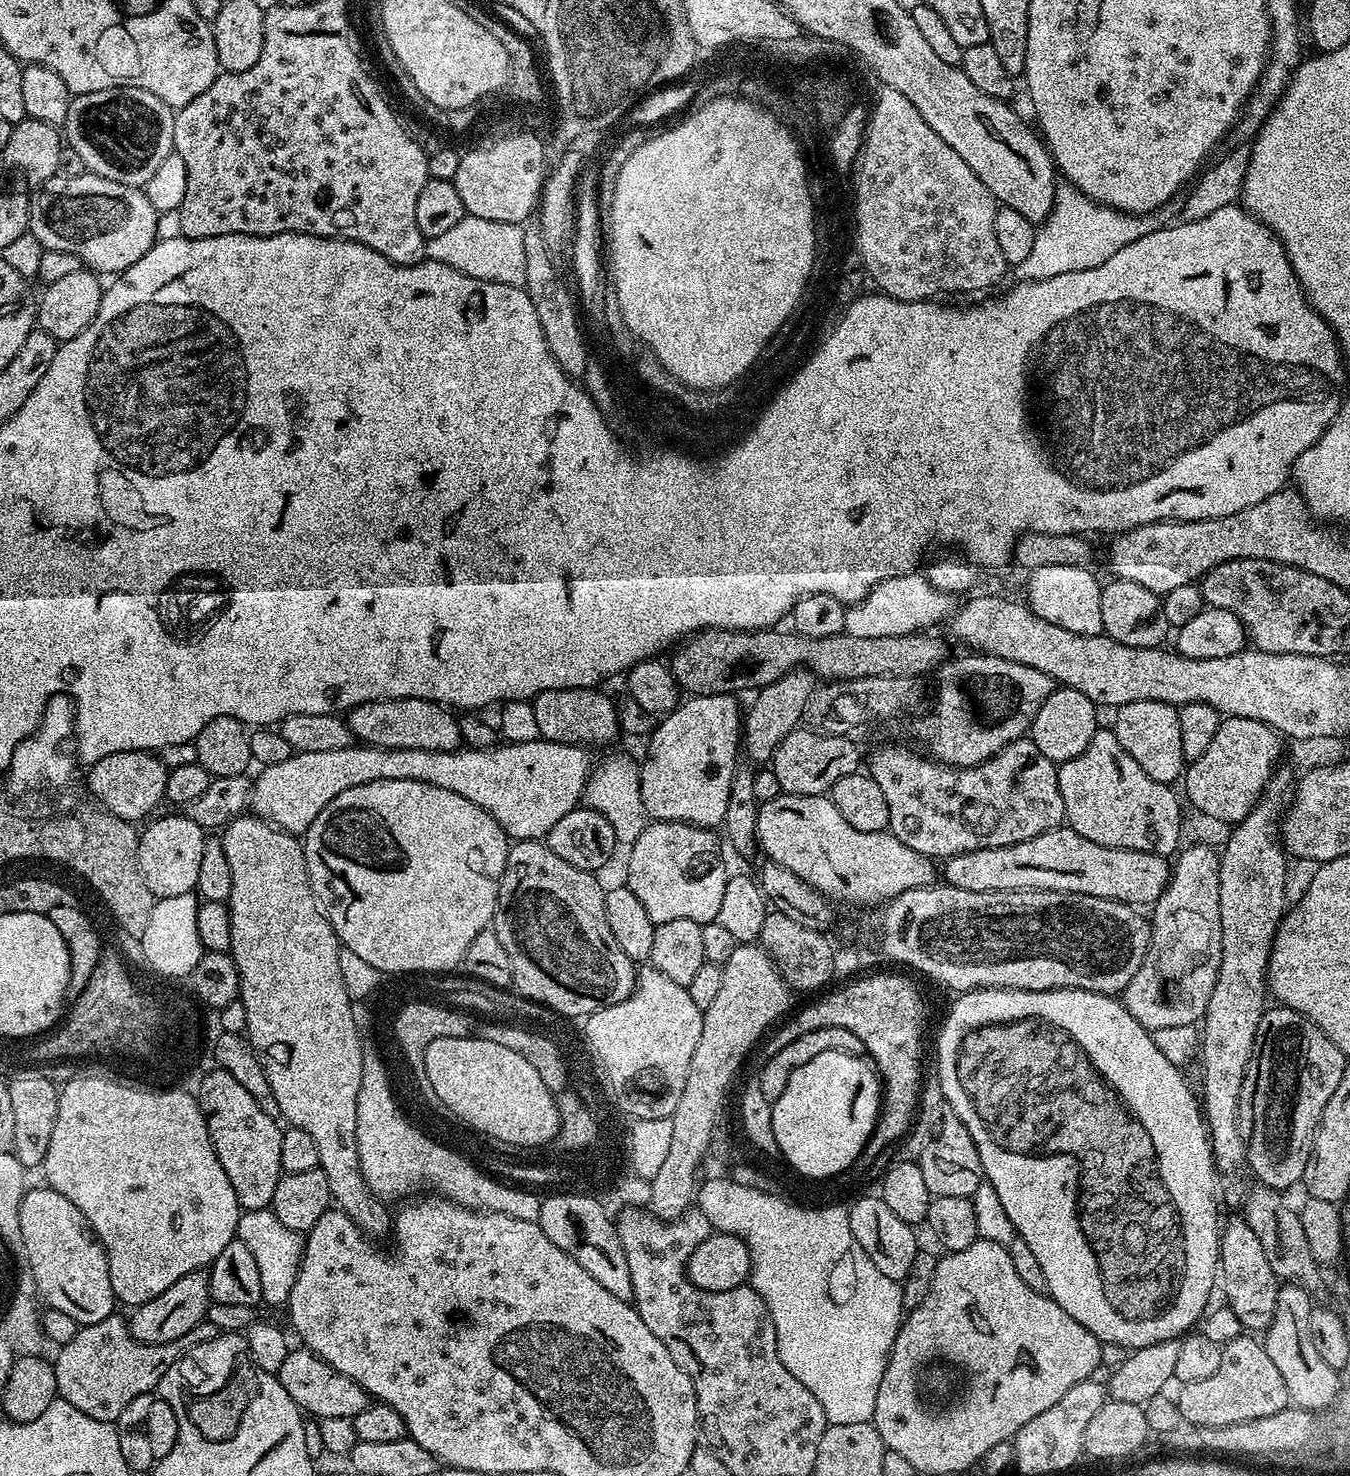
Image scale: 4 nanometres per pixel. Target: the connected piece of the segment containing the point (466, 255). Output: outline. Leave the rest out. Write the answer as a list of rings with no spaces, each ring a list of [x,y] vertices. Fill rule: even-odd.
[[[465,214],[462,222],[456,223],[450,230],[443,234],[427,237],[424,241],[424,255],[434,262],[442,262],[470,278],[502,282],[506,286],[523,288],[526,282],[526,253],[522,243],[523,227],[510,222],[490,222],[490,218],[478,218]]]

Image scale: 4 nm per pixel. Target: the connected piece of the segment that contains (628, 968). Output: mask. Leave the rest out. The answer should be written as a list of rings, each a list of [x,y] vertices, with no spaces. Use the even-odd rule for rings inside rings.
[[[539,840],[515,841],[509,847],[506,866],[500,879],[500,889],[496,895],[494,931],[498,936],[499,942],[502,942],[502,947],[506,949],[506,954],[510,954],[512,988],[515,991],[520,991],[528,1000],[537,1000],[538,1003],[545,1004],[548,1008],[553,1008],[560,1016],[580,1016],[579,1018],[587,1018],[600,1008],[614,1006],[618,1002],[622,1002],[636,989],[637,965],[630,958],[626,958],[626,954],[622,954],[618,942],[614,942],[614,938],[610,934],[610,922],[606,922],[606,906],[604,905],[606,888],[605,885],[600,885],[596,879],[597,877],[593,873],[586,870],[578,870],[578,866],[570,866],[570,862],[558,858],[558,854],[554,854],[554,850],[550,850],[547,843]]]

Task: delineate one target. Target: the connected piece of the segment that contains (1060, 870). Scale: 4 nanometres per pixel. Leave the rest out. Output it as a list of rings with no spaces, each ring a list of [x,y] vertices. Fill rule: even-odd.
[[[1067,826],[1052,828],[1026,842],[950,856],[943,864],[942,880],[951,888],[975,892],[1077,892],[1133,906],[1155,904],[1172,876],[1169,861],[1163,856],[1098,846],[1098,842],[1082,838]]]

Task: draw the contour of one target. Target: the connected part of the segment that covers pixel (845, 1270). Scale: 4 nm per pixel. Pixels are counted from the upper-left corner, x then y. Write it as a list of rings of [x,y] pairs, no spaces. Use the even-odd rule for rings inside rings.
[[[741,1186],[740,1220],[736,1220],[736,1228],[748,1228],[744,1241],[752,1259],[750,1286],[766,1302],[766,1310],[770,1310],[782,1366],[818,1398],[818,1406],[822,1406],[829,1424],[869,1422],[888,1355],[906,1315],[902,1287],[886,1278],[870,1262],[866,1250],[858,1246],[858,1238],[850,1230],[847,1207],[832,1204],[829,1208],[803,1208],[776,1195]]]

